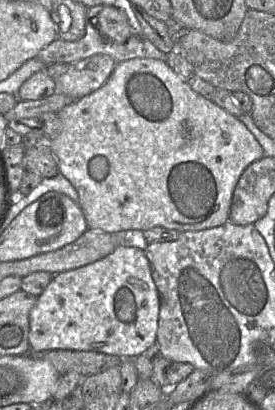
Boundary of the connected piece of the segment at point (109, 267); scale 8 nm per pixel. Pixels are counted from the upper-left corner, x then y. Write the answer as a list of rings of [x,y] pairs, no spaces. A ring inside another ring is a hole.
[[[129,233],[131,241],[108,256],[86,266],[53,275],[29,314],[30,352],[47,350],[96,351],[134,359],[156,342],[159,295],[144,254],[141,233]]]

